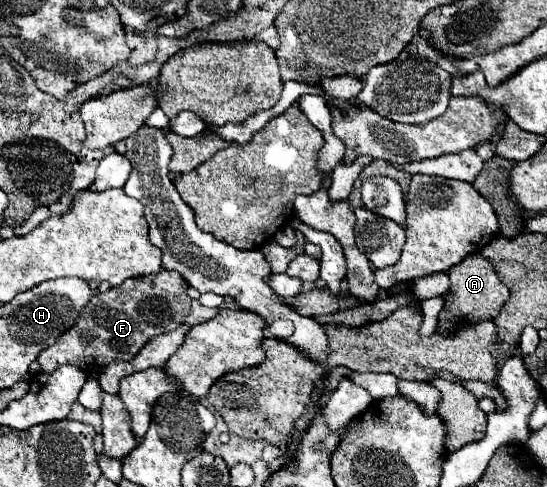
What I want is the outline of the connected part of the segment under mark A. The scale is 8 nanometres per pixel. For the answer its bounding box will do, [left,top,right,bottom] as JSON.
[438,255,510,333]

